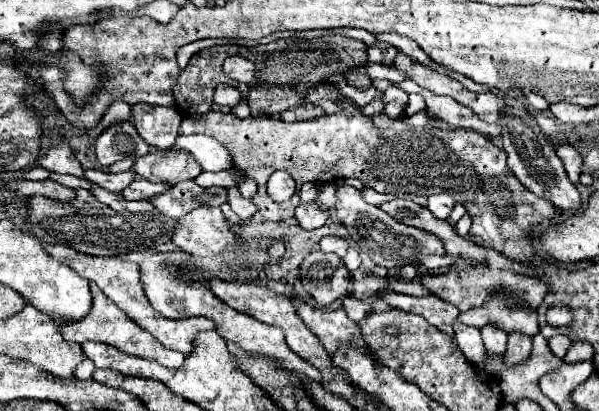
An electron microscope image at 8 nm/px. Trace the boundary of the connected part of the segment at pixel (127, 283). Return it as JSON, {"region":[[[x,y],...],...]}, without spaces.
{"region":[[[81,258],[81,260],[71,260],[71,268],[85,280],[95,282],[103,294],[107,294],[135,324],[145,328],[149,334],[153,334],[165,348],[179,350],[185,356],[193,352],[193,340],[201,330],[215,330],[217,326],[211,320],[205,318],[185,318],[185,320],[171,320],[161,316],[147,300],[145,290],[141,288],[141,272],[135,262],[119,260],[119,258]]]}

